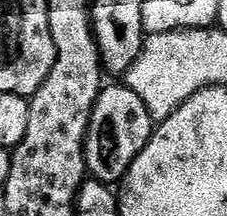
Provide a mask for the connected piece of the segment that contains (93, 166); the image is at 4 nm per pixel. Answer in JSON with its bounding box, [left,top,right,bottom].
[84,87,156,185]

